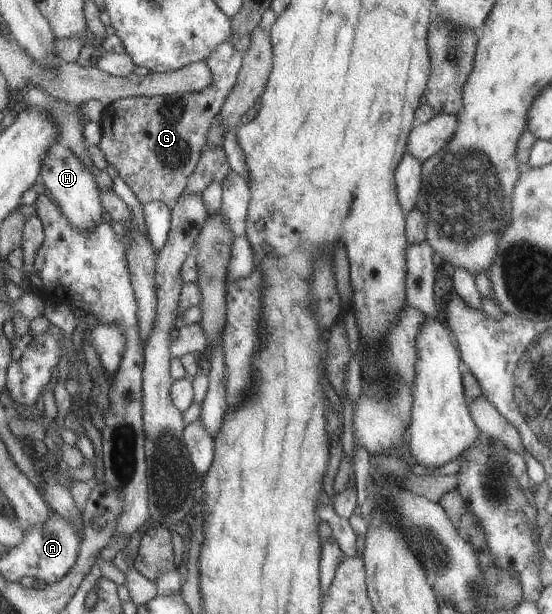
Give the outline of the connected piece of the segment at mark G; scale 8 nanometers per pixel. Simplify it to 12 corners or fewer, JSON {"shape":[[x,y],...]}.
{"shape":[[242,51],[204,58],[202,91],[103,107],[96,146],[142,206],[197,168]]}

